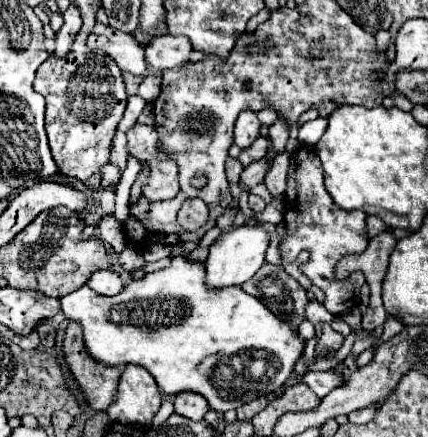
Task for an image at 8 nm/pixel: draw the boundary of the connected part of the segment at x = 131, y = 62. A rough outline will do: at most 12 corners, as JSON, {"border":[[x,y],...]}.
{"border":[[95,24],[87,46],[123,72],[147,74],[143,46],[131,34]]}

